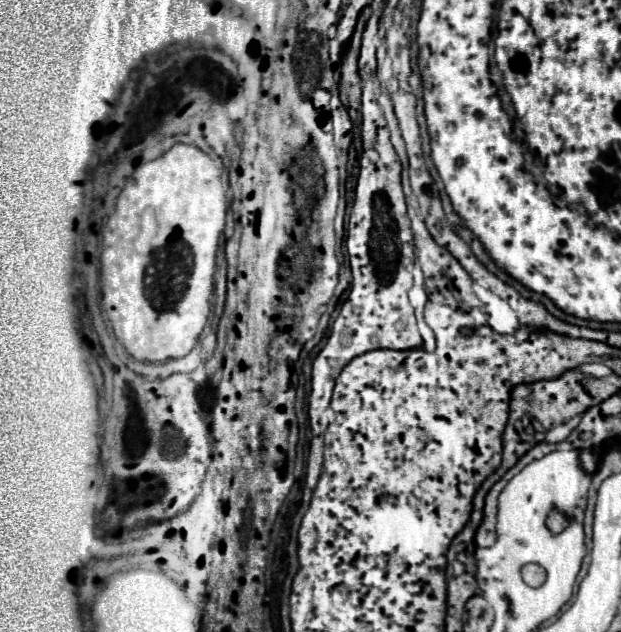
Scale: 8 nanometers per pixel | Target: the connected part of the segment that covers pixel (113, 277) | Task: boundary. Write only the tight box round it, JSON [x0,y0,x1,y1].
[100,145,228,363]

